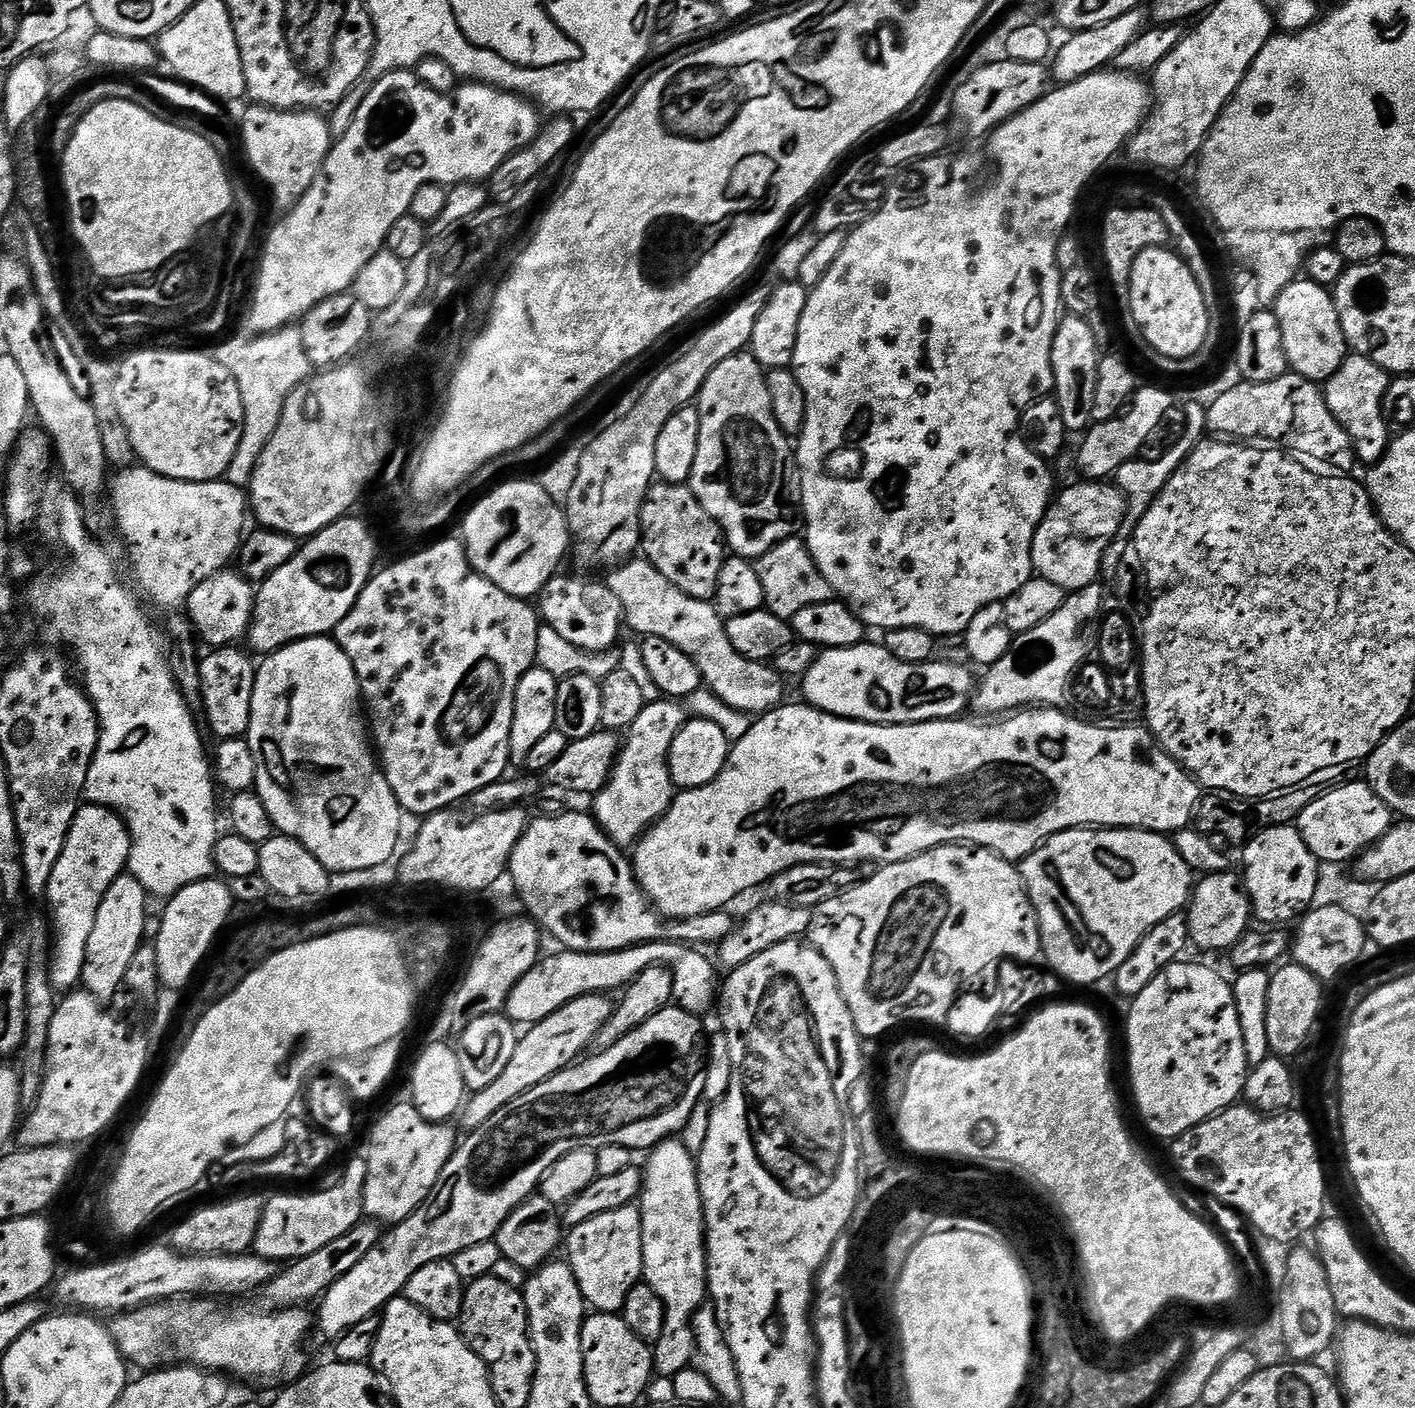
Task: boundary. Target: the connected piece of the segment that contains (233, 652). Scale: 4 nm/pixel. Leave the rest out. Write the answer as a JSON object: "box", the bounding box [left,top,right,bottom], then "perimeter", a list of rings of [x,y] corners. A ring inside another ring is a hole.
{"box":[200,647,257,740],"perimeter":[[[243,647],[214,648],[200,662],[200,698],[212,732],[220,740],[238,740],[247,737],[250,710],[254,698],[257,665]]]}

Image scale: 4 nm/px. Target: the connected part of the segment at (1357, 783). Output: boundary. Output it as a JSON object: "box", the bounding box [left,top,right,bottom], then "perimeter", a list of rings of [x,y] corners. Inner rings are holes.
{"box":[1294,778,1394,865],"perimeter":[[[1357,778],[1350,784],[1339,784],[1329,792],[1323,792],[1294,822],[1302,834],[1302,842],[1310,846],[1320,863],[1336,862],[1347,865],[1361,856],[1372,844],[1376,844],[1394,823],[1391,808],[1374,794],[1374,790],[1363,779]]]}

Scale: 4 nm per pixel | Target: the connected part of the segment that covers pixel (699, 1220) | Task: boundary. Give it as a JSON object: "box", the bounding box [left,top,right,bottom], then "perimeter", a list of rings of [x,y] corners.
{"box":[638,1139,709,1377],"perimeter":[[[666,1139],[651,1149],[649,1156],[652,1157],[648,1168],[643,1169],[644,1190],[638,1201],[642,1218],[643,1279],[666,1306],[666,1326],[662,1326],[662,1338],[654,1341],[652,1362],[659,1375],[674,1377],[695,1361],[692,1319],[709,1299],[704,1203],[696,1173],[698,1160],[688,1151],[683,1139]]]}

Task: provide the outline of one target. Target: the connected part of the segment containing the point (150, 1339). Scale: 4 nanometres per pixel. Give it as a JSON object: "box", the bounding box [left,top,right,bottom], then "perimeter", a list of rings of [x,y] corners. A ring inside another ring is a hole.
{"box":[110,1298,314,1382],"perimeter":[[[173,1298],[119,1313],[113,1319],[116,1321],[110,1324],[112,1339],[120,1347],[125,1361],[132,1366],[137,1364],[140,1370],[156,1370],[161,1366],[195,1366],[213,1374],[229,1372],[232,1376],[245,1376],[248,1380],[276,1380],[281,1376],[284,1382],[295,1382],[305,1375],[309,1365],[304,1343],[308,1340],[308,1331],[311,1333],[314,1328],[314,1316],[311,1311],[307,1312],[307,1307],[268,1312],[259,1312],[256,1308],[232,1308],[227,1312],[208,1299],[212,1298]]]}

